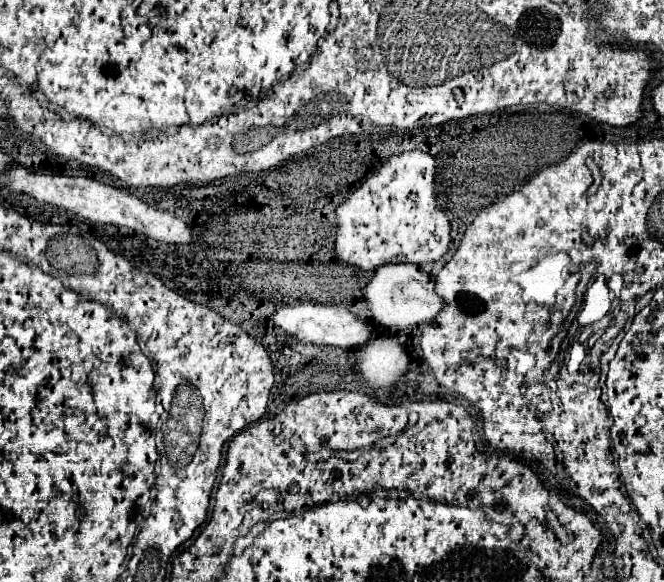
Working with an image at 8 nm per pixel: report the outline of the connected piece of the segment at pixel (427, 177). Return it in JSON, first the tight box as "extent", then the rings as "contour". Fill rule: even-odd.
{"extent":[336,149,450,271],"contour":[[[416,149],[390,157],[336,209],[336,255],[366,271],[386,263],[438,261],[450,245],[450,223],[436,203],[434,173],[436,161],[430,153]]]}

